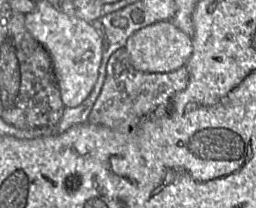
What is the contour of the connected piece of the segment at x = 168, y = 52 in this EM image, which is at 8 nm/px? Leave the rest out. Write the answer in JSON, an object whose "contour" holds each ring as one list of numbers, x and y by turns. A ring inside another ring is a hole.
{"contour":[[171,20,159,21,132,34,125,46,131,65,140,72,170,72,187,66,192,53,191,38,180,30]]}

